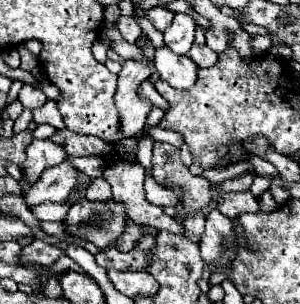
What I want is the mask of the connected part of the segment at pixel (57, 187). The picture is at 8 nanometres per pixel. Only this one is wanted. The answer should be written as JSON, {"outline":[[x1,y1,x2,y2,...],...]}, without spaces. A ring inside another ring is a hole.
{"outline":[[65,159,59,165,47,167,39,181,33,183,33,187,25,193,25,201,29,207,37,205,37,203,45,203,45,201,53,201,53,203,63,203,67,201,67,197,71,195,73,189,77,189,79,185,79,171,71,165,69,159]]}

